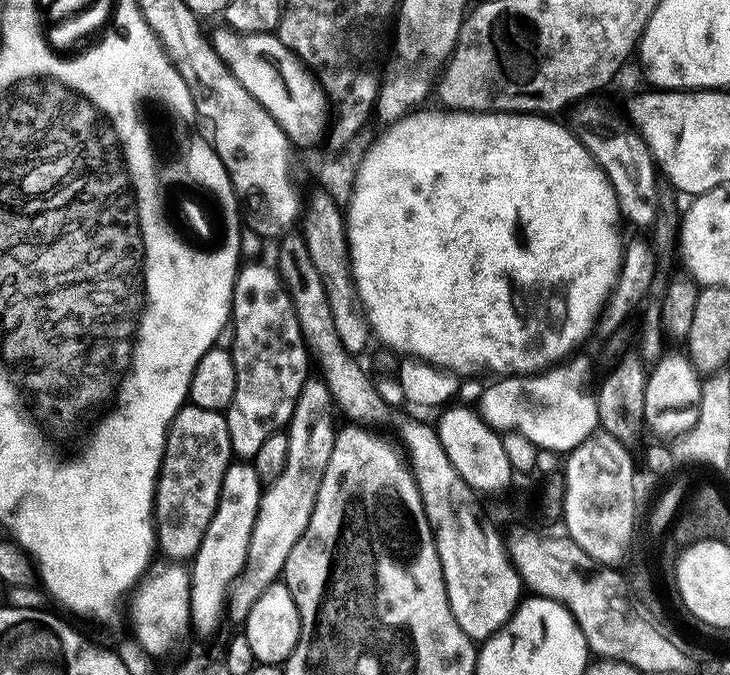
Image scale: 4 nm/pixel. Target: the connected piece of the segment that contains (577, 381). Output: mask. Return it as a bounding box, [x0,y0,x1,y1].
[520,356,600,454]

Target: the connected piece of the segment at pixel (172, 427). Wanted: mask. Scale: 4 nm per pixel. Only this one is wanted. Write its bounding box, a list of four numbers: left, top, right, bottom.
[154,403,234,562]

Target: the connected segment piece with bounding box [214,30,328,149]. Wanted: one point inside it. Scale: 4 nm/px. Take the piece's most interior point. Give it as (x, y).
(273, 75)

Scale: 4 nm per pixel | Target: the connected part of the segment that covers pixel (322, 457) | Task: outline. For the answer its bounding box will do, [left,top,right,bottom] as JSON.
[226,432,337,626]

